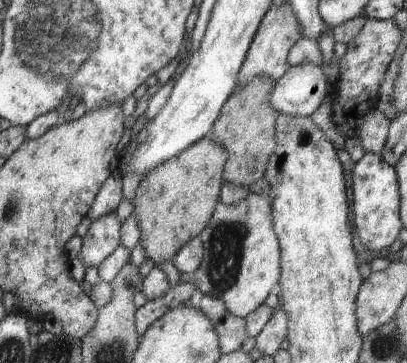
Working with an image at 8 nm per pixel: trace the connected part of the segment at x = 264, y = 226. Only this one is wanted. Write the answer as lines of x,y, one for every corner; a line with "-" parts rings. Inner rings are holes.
250,193
237,205
223,205
219,202
213,217
199,237
204,244
205,256
197,272
192,275
193,285
203,295
221,299
221,303
233,317
245,320
255,309
265,304
269,294
276,291
279,273
281,273
280,247
273,227
269,196

